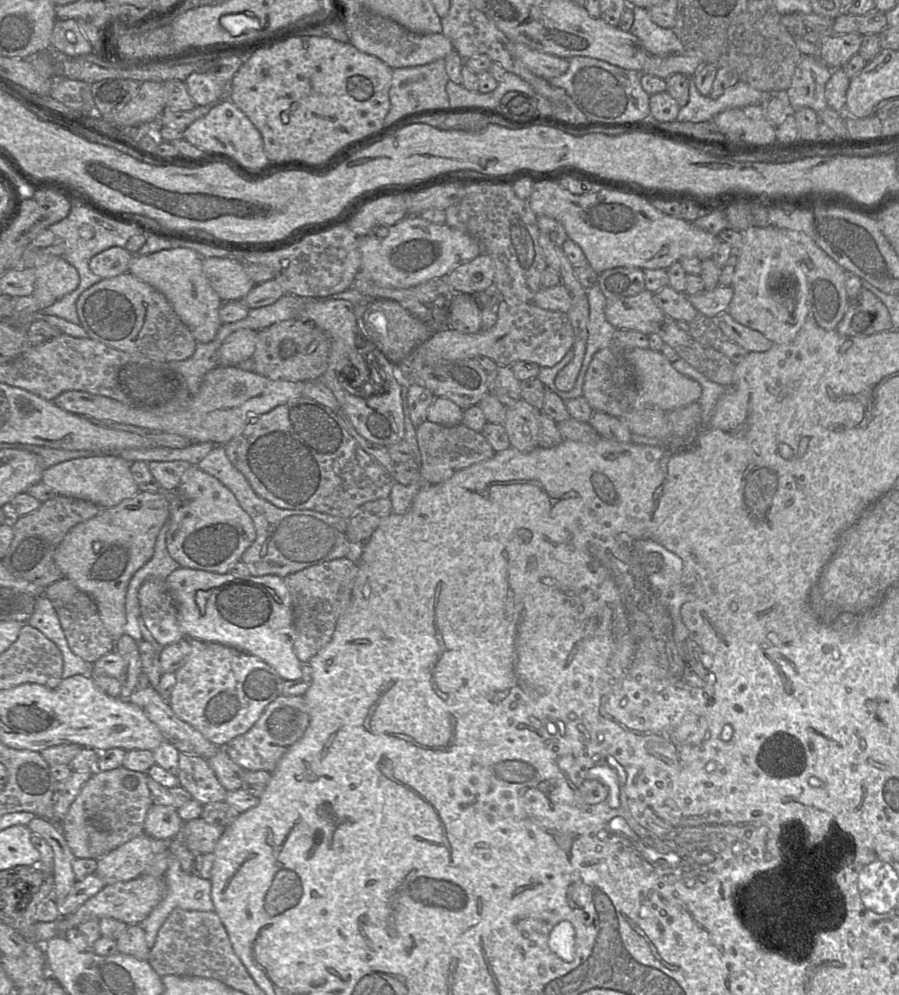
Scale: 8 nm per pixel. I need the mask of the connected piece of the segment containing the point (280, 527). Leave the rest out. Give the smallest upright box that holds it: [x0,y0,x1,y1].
[197,445,360,578]

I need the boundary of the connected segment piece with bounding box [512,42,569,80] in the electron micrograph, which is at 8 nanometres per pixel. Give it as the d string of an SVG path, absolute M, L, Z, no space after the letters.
M512 42L513 51L518 59L536 76L549 80L564 74L569 61L551 54L531 49L525 44Z

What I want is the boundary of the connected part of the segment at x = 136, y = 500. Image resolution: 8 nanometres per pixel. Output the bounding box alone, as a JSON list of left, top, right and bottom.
[54,492,169,642]

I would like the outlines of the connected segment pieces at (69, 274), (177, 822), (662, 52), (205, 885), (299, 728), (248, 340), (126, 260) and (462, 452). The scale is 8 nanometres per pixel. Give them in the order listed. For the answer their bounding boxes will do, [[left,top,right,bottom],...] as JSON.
[[32,257,79,311],[144,805,184,841],[629,7,685,56],[140,858,214,947],[223,696,310,772],[218,329,258,366],[89,247,133,279],[417,420,495,484]]

